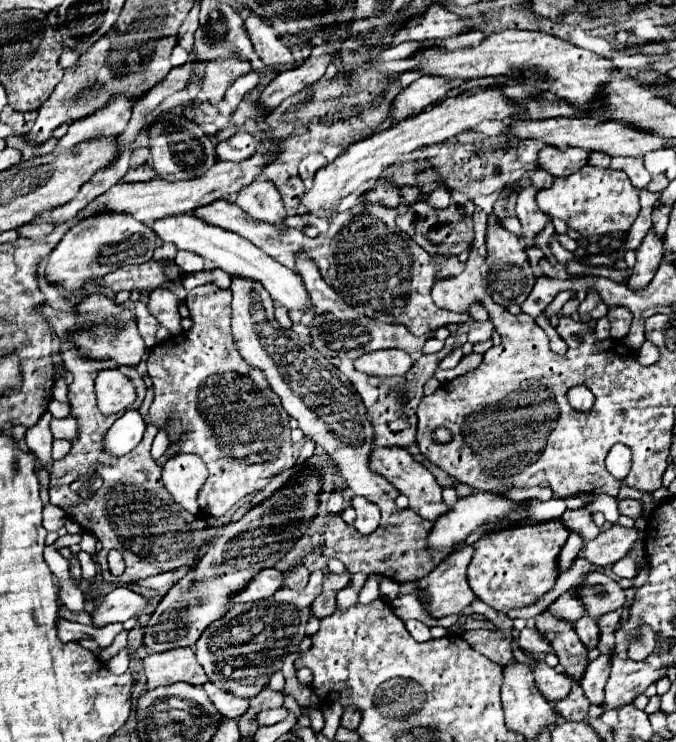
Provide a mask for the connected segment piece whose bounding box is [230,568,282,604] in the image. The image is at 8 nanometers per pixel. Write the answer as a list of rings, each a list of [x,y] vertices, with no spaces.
[[[266,568],[266,570],[258,572],[240,592],[236,592],[236,596],[232,596],[230,604],[240,604],[240,602],[252,602],[252,600],[268,598],[278,588],[282,588],[282,572],[278,572],[276,568]]]

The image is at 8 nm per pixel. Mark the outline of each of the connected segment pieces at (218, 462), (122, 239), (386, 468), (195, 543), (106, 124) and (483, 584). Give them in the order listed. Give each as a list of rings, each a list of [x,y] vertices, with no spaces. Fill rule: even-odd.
[[[212,284],[190,290],[186,304],[190,310],[192,328],[158,342],[148,356],[148,376],[152,378],[156,394],[148,420],[158,428],[164,428],[180,452],[198,454],[206,462],[210,476],[200,490],[200,510],[216,518],[224,516],[244,496],[260,492],[276,474],[296,466],[288,426],[290,416],[284,412],[280,398],[270,388],[264,372],[246,364],[232,344],[230,300],[230,290],[222,290]]]
[[[94,216],[76,224],[64,240],[52,250],[52,256],[44,260],[42,274],[50,284],[62,286],[68,292],[80,292],[90,280],[102,278],[122,264],[134,260],[134,264],[144,264],[152,260],[156,250],[156,234],[132,216]]]
[[[372,446],[370,452],[370,470],[384,476],[392,486],[396,486],[404,496],[410,500],[410,508],[420,514],[422,518],[436,522],[438,516],[446,514],[450,508],[442,500],[442,486],[438,486],[436,478],[432,476],[430,470],[426,470],[420,462],[412,458],[412,454],[404,448],[390,448],[390,446]]]
[[[62,344],[64,352],[64,364],[66,368],[74,374],[74,382],[68,388],[68,398],[72,404],[72,416],[76,418],[78,424],[78,438],[72,442],[72,450],[58,462],[52,462],[50,468],[50,504],[66,510],[66,516],[72,518],[82,526],[84,532],[96,536],[102,542],[102,550],[98,552],[96,560],[100,566],[100,574],[104,582],[114,582],[114,576],[108,572],[106,564],[106,554],[114,548],[124,556],[126,562],[126,572],[124,576],[116,578],[118,584],[130,584],[140,578],[148,578],[160,572],[168,570],[178,570],[182,566],[194,568],[198,564],[200,546],[206,542],[206,522],[198,522],[196,516],[184,512],[178,514],[178,508],[174,506],[174,500],[170,500],[164,484],[162,484],[162,466],[152,458],[150,446],[140,444],[134,452],[128,452],[124,456],[112,456],[106,454],[102,448],[104,440],[104,430],[110,428],[108,424],[94,424],[94,422],[114,422],[116,414],[104,416],[98,410],[96,404],[96,390],[94,390],[94,380],[98,372],[119,369],[127,376],[135,386],[137,399],[132,404],[132,409],[138,410],[141,406],[147,387],[138,374],[136,368],[129,366],[116,366],[113,360],[102,360],[102,362],[92,362],[92,360],[80,360],[68,344]],[[124,458],[126,460],[136,460],[136,468],[124,468]],[[90,476],[90,480],[100,478],[100,488],[84,498],[84,494],[74,492],[70,486],[74,480]]]
[[[122,96],[112,98],[112,102],[98,110],[92,116],[86,116],[82,120],[76,120],[68,132],[58,140],[58,146],[62,148],[72,148],[84,140],[102,136],[102,134],[122,134],[132,112],[134,104],[128,104]]]
[[[560,518],[512,526],[490,532],[474,544],[474,556],[468,566],[468,582],[474,594],[498,612],[508,614],[514,608],[534,604],[556,584],[556,552],[568,540],[568,528]]]

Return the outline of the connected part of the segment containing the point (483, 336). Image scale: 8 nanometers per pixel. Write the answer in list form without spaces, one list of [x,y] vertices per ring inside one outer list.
[[[474,322],[470,326],[470,332],[468,332],[468,342],[476,344],[476,342],[484,342],[492,336],[494,328],[492,328],[492,322]]]

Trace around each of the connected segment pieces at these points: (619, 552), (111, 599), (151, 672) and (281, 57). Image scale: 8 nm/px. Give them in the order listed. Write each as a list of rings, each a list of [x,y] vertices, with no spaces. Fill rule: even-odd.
[[[612,526],[584,546],[584,558],[596,566],[610,566],[622,560],[638,540],[636,528]]]
[[[118,586],[100,604],[96,604],[92,608],[92,612],[90,612],[92,626],[102,628],[102,626],[108,626],[114,622],[126,622],[128,618],[136,616],[144,608],[146,608],[146,600],[140,594],[136,594],[124,586]]]
[[[174,648],[160,654],[148,654],[142,664],[148,690],[176,682],[188,682],[192,686],[202,686],[208,682],[208,676],[198,664],[192,648]]]
[[[244,14],[244,22],[248,28],[248,36],[254,44],[254,50],[258,52],[258,56],[262,58],[262,62],[272,74],[280,74],[284,70],[298,68],[290,48],[284,46],[276,38],[274,30],[268,24],[264,24],[256,14]]]

